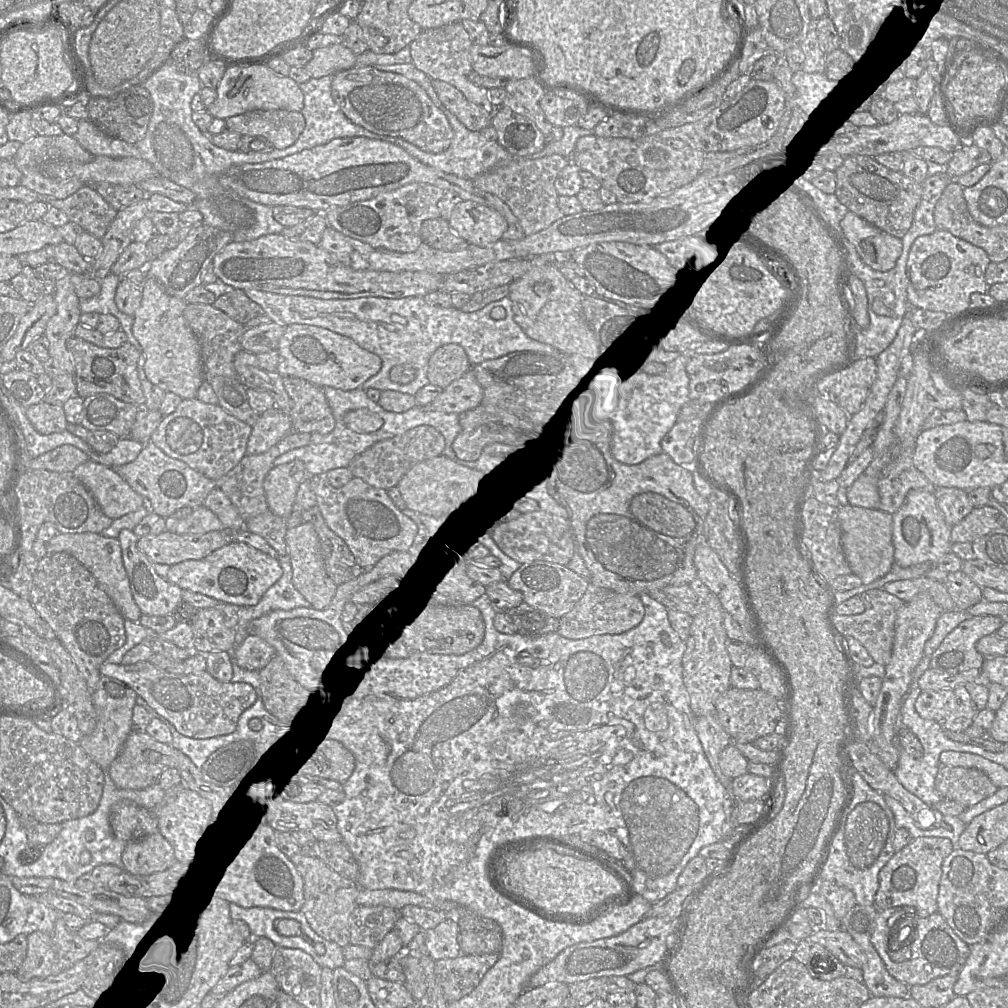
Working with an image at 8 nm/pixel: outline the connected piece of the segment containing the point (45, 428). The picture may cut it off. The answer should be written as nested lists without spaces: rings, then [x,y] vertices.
[[[42,401],[26,408],[25,414],[34,429],[43,435],[63,432],[68,426],[62,405]]]

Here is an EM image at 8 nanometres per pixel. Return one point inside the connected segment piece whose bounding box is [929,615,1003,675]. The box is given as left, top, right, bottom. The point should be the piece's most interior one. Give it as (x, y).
(957, 653)

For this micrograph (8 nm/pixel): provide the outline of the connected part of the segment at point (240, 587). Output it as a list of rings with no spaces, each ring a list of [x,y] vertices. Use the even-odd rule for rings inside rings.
[[[230,542],[199,560],[187,560],[169,567],[166,579],[181,588],[238,607],[256,605],[282,575],[278,560],[246,544]]]

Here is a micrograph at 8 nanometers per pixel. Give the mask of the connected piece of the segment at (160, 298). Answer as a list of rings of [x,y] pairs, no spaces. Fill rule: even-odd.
[[[146,277],[142,284],[142,300],[133,315],[132,330],[145,358],[144,371],[148,380],[164,392],[172,392],[182,399],[193,399],[204,381],[201,348],[199,342],[184,317],[184,299],[168,295],[153,277]]]

